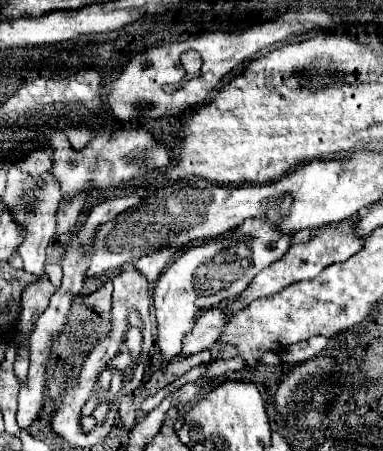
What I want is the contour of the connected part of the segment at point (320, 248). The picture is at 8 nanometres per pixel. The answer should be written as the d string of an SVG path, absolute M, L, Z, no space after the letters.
M357 216L349 218L349 220L341 220L337 224L329 224L325 228L319 228L311 234L311 238L307 242L299 242L295 246L291 246L287 250L287 254L273 262L269 268L261 270L249 284L249 288L245 288L245 292L241 292L241 296L237 296L235 300L227 300L219 306L213 306L213 308L219 308L221 312L225 312L227 316L239 312L239 310L245 310L249 308L249 304L253 300L259 300L259 298L265 298L265 296L273 296L277 292L281 292L283 288L295 284L295 282L301 282L301 280L313 280L319 276L321 270L325 270L327 266L335 264L335 262L343 262L347 260L349 256L353 256L355 252L359 252L365 244L365 238L363 236L353 236L353 232L349 232L349 228L353 228L353 220L357 220Z

